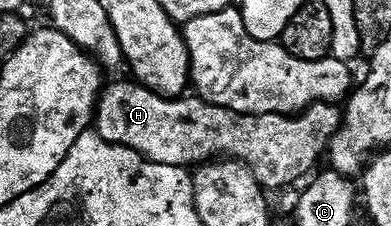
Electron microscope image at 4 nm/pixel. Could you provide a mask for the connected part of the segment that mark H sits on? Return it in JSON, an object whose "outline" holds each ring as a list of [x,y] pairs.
{"outline":[[[127,82],[112,83],[109,87],[107,84],[101,90],[94,114],[95,134],[101,135],[107,143],[116,147],[134,149],[142,158],[158,165],[190,169],[217,157],[227,157],[246,165],[246,169],[254,173],[261,187],[269,192],[276,191],[279,187],[288,187],[291,183],[298,182],[303,175],[311,176],[317,170],[316,162],[325,158],[328,146],[332,144],[342,122],[341,108],[334,103],[312,103],[299,115],[243,115],[199,97],[163,99],[141,83]]]}

